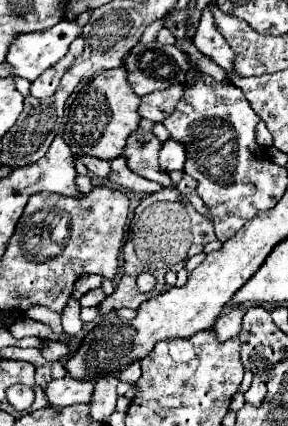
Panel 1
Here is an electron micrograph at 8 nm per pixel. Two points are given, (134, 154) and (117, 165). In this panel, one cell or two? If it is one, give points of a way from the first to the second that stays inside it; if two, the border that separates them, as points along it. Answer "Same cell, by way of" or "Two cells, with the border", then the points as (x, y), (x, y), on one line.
Two cells, with the border (122, 155), (125, 157), (131, 172), (147, 180), (155, 181), (161, 187)

